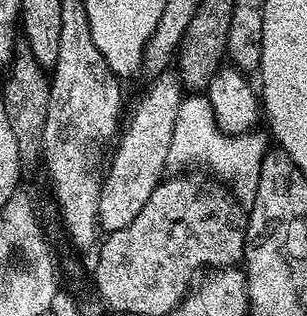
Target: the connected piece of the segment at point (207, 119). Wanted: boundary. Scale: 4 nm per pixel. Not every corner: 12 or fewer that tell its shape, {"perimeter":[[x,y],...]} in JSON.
{"perimeter":[[201,93],[183,97],[167,160],[223,183],[260,162],[257,133],[223,134]]}

